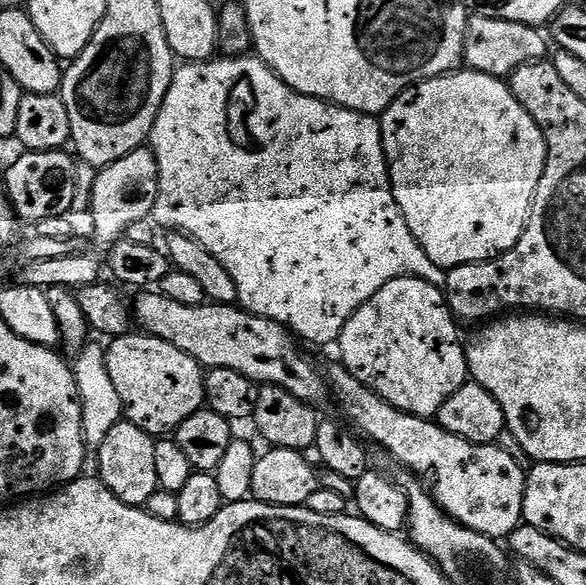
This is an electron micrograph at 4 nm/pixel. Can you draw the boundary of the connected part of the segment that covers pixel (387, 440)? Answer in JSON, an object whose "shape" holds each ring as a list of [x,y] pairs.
{"shape":[[[339,361],[333,363],[333,367],[326,371],[326,387],[331,398],[333,395],[337,405],[344,410],[345,417],[343,416],[343,418],[345,420],[352,419],[351,426],[369,444],[377,443],[378,446],[385,447],[402,466],[409,467],[417,475],[413,476],[422,481],[423,486],[430,492],[436,504],[451,519],[455,519],[463,527],[474,529],[491,539],[507,540],[510,532],[520,526],[524,517],[526,471],[525,468],[520,468],[519,461],[510,452],[503,451],[500,445],[471,443],[462,437],[454,437],[454,433],[446,433],[446,429],[442,429],[440,424],[432,419],[420,419],[417,415],[407,415],[405,411],[399,411],[394,405],[390,405],[384,400],[381,395],[375,395],[369,387],[362,385],[362,381],[358,381],[358,377],[354,377],[354,373],[346,370],[343,363]]]}

